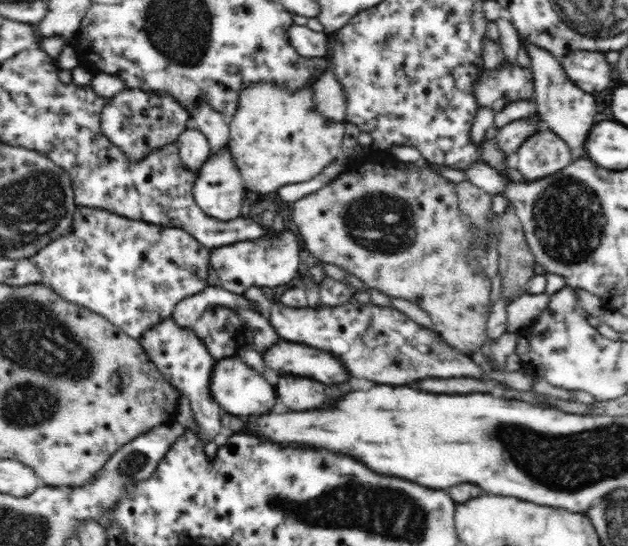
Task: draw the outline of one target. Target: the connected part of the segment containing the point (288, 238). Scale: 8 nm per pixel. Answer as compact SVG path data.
M287 227L275 235L265 235L257 241L241 241L212 249L210 265L217 272L219 286L243 296L247 287L277 287L289 283L299 273L299 240Z

